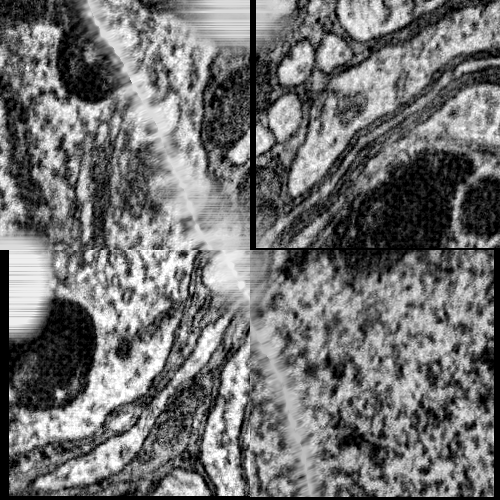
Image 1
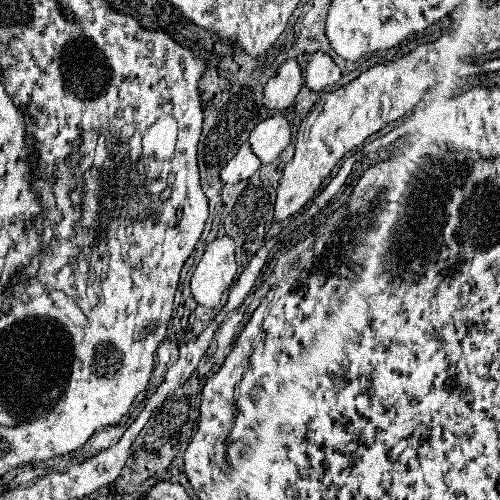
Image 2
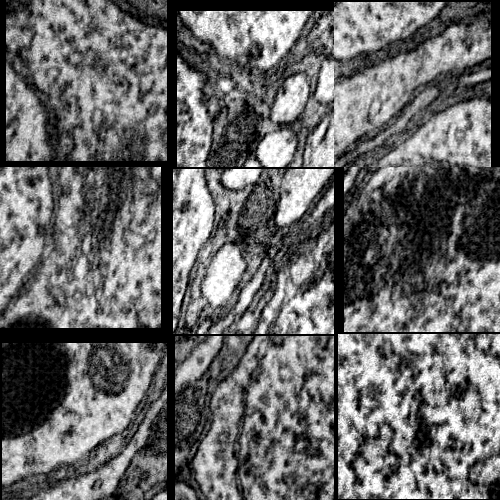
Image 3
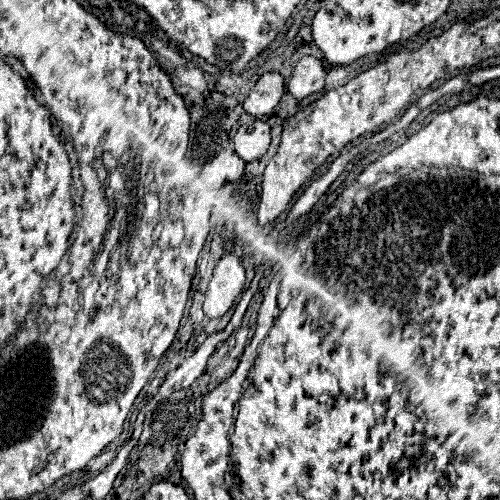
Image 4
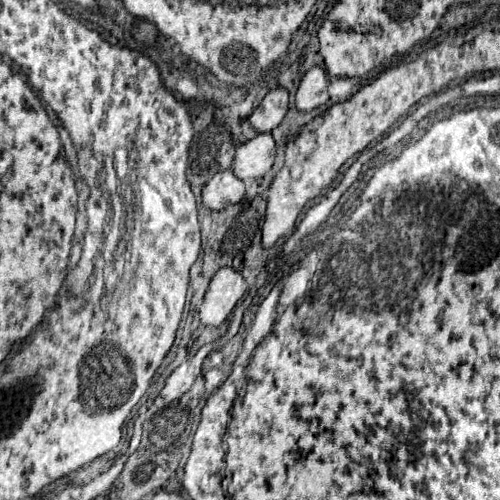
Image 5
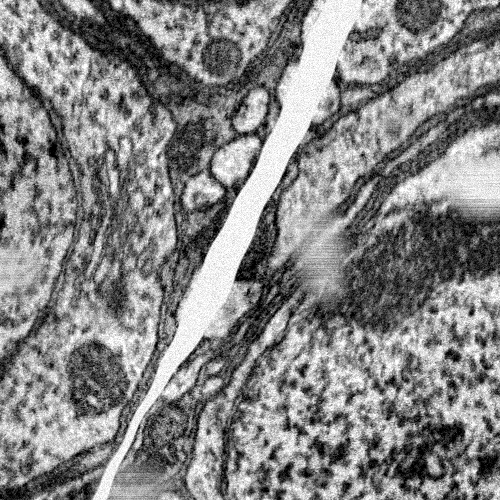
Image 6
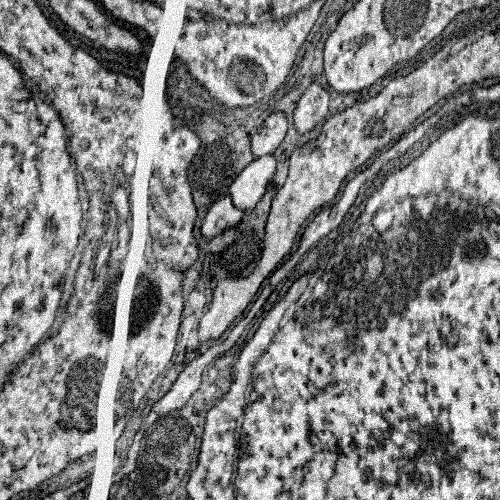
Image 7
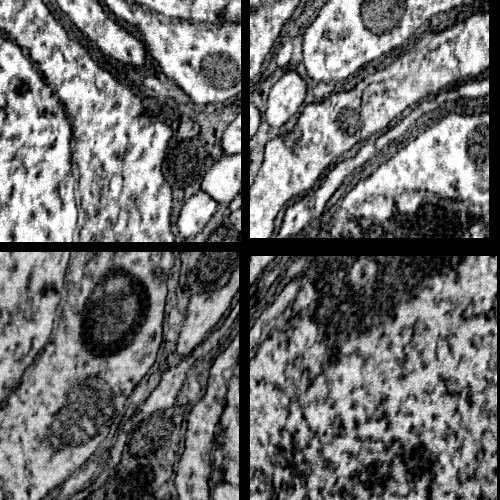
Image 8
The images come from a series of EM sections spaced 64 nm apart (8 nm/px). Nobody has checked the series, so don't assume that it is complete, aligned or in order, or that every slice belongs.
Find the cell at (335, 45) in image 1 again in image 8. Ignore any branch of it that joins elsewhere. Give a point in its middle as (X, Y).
(285, 98)

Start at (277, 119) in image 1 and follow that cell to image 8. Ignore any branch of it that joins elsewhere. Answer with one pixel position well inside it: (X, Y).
(223, 181)

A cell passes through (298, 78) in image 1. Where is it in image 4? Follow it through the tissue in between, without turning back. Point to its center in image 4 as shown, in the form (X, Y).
(264, 98)

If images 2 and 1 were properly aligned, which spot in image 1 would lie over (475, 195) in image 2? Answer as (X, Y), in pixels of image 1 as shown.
(476, 194)

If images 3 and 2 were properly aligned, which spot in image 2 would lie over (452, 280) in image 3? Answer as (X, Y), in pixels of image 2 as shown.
(445, 276)

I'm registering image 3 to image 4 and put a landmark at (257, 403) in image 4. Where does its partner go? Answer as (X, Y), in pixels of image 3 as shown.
(261, 401)

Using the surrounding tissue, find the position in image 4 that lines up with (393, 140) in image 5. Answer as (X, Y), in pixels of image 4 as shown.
(389, 135)

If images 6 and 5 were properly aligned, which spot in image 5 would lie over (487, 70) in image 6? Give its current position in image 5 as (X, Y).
(465, 68)

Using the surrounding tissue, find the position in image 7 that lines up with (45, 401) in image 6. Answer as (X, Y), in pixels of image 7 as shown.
(38, 406)

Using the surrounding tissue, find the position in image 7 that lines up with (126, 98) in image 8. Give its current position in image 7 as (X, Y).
(130, 106)

